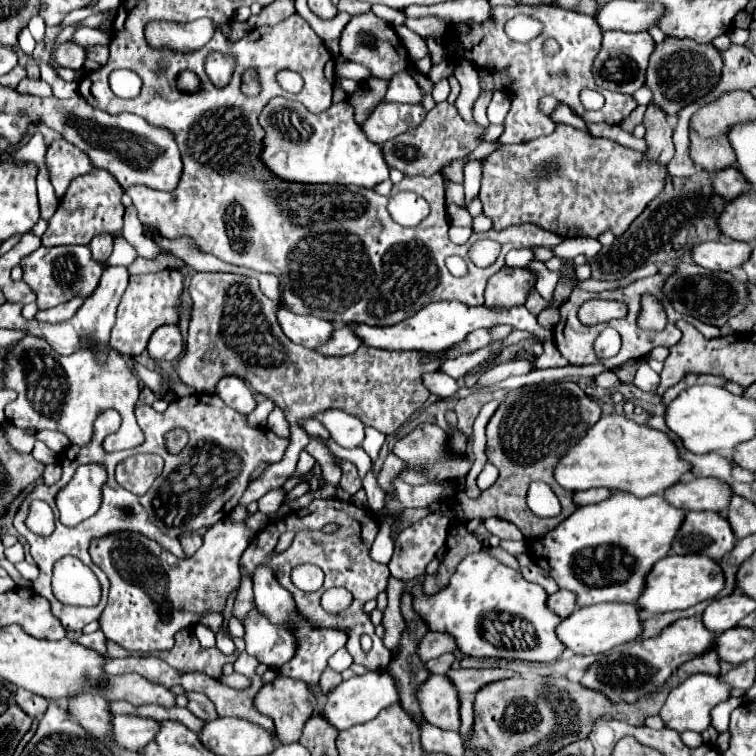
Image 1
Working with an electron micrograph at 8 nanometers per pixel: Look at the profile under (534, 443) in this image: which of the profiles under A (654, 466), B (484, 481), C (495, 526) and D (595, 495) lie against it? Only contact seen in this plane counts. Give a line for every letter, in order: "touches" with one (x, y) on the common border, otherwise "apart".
A: touches (564, 454)
B: touches (497, 477)
C: touches (509, 522)
D: touches (573, 500)

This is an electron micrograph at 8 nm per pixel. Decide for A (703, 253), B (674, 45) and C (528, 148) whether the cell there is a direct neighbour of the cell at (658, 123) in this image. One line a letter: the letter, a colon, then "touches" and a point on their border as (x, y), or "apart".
A: apart
B: touches (658, 107)
C: touches (653, 161)

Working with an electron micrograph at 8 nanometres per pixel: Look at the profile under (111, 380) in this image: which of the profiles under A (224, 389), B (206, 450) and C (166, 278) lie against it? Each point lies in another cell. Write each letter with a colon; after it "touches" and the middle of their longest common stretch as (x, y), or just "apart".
A: apart
B: touches (136, 444)
C: touches (115, 348)

